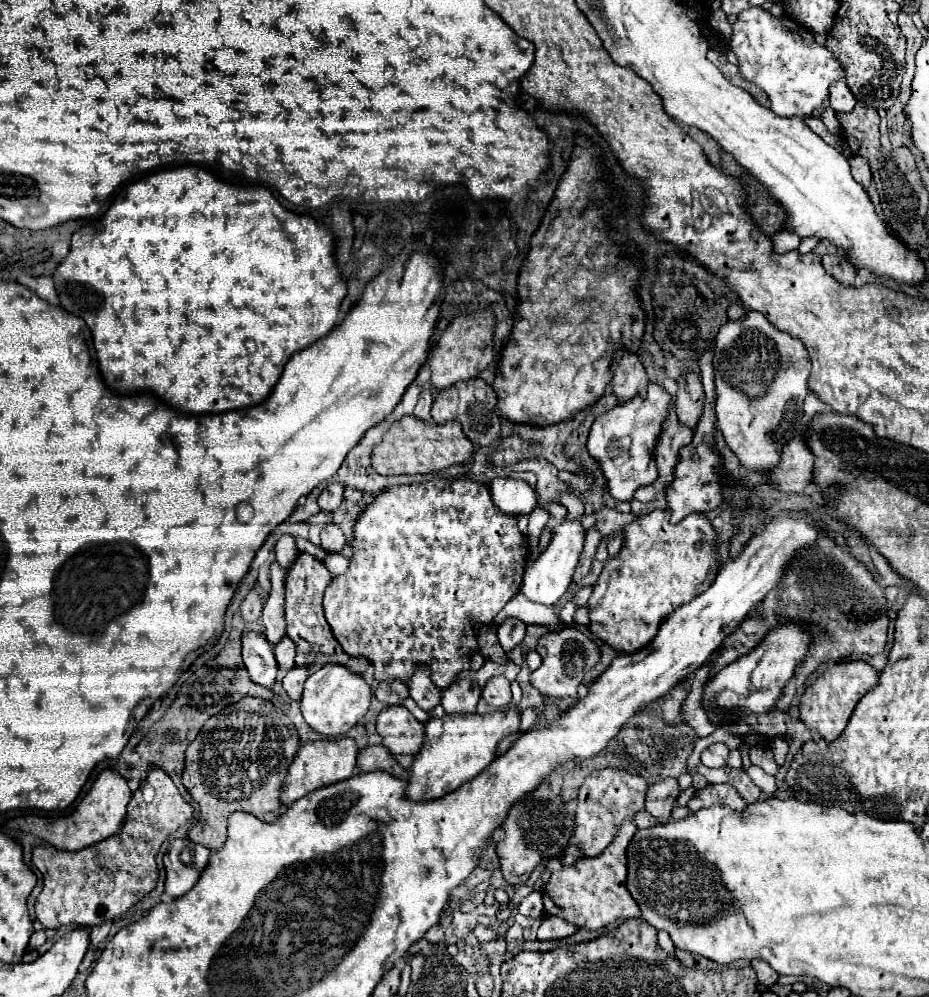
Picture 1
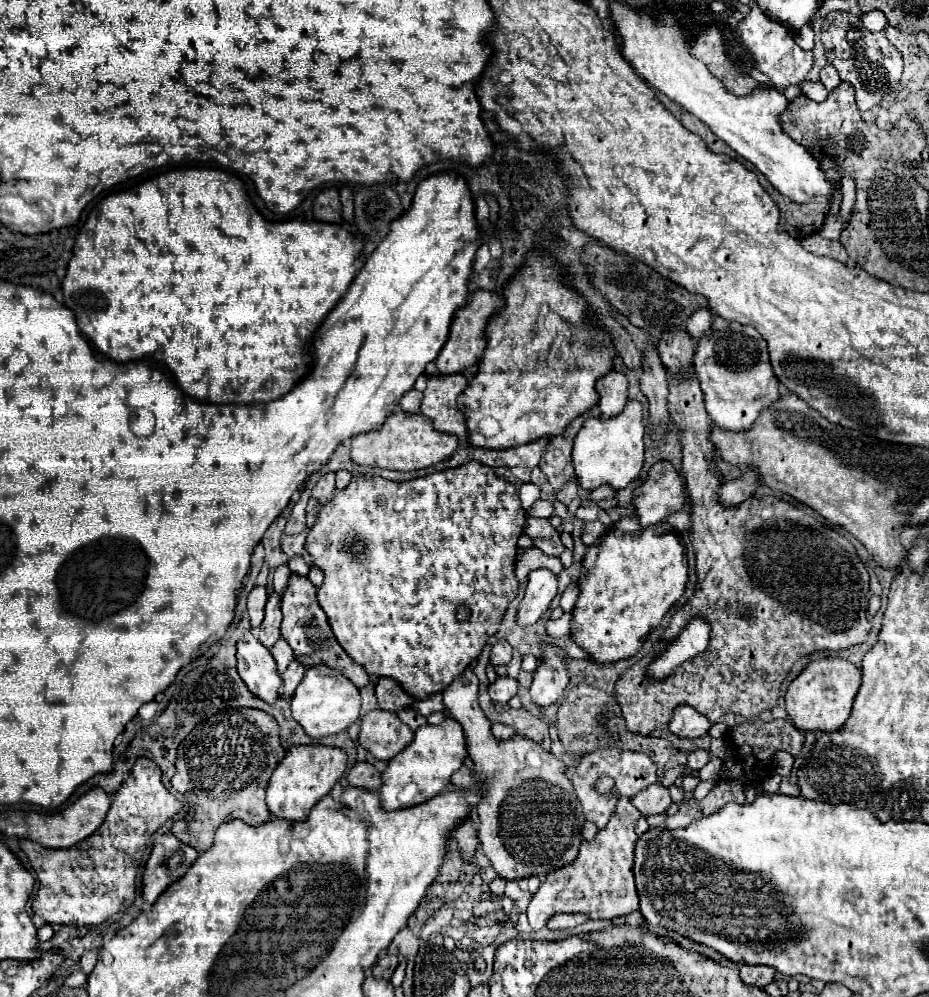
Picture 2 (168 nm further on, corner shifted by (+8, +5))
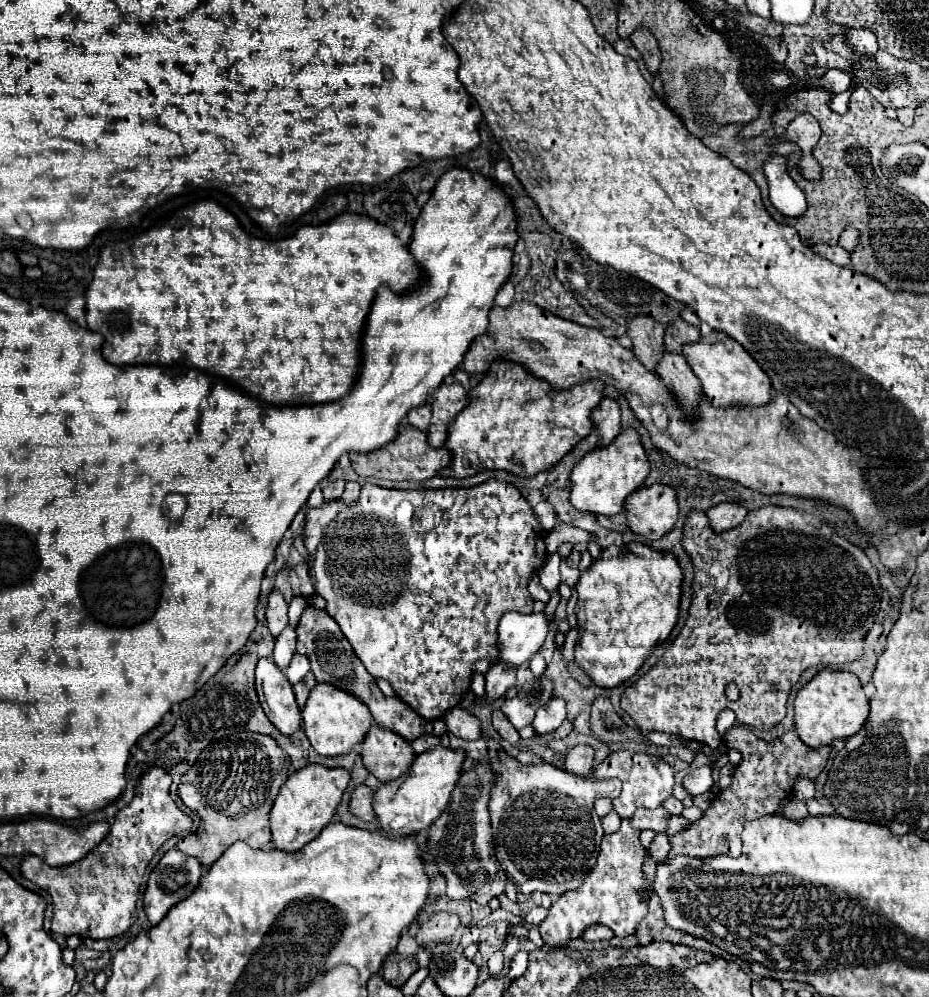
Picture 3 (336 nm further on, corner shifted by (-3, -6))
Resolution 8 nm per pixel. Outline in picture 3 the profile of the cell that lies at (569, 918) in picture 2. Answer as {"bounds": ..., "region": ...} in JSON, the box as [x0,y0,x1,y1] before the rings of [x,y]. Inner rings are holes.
{"bounds":[581,923,613,941],"region":[[[597,923],[597,925],[587,927],[581,939],[583,939],[583,941],[599,941],[599,939],[611,939],[611,937],[613,937],[613,931],[611,931],[609,927]]]}

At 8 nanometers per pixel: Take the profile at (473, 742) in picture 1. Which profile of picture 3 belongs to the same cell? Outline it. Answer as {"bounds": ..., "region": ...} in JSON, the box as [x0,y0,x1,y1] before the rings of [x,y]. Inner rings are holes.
{"bounds":[373,745,467,835],"region":[[[437,745],[419,753],[407,775],[383,783],[377,789],[373,803],[373,809],[381,821],[383,831],[389,835],[411,835],[427,829],[447,807],[449,795],[461,777],[465,757],[467,753],[463,749]]]}

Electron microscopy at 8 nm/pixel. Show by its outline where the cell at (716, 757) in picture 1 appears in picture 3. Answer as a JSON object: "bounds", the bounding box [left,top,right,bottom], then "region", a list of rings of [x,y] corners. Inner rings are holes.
{"bounds":[683,765,713,795],"region":[[[703,765],[703,767],[697,767],[697,769],[691,769],[683,781],[685,789],[691,793],[691,795],[701,795],[701,793],[707,793],[713,785],[713,779],[711,779],[711,771],[713,767],[711,765]]]}

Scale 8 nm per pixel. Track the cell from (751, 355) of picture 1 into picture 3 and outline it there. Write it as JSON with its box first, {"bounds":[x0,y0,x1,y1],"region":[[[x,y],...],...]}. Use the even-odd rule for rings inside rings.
{"bounds":[683,331,773,409],"region":[[[711,331],[709,335],[701,337],[701,341],[687,345],[683,349],[687,363],[691,365],[693,373],[701,379],[703,393],[707,395],[709,403],[719,409],[727,407],[761,407],[773,399],[771,395],[771,379],[761,369],[761,365],[743,349],[741,343],[731,339],[721,331]]]}

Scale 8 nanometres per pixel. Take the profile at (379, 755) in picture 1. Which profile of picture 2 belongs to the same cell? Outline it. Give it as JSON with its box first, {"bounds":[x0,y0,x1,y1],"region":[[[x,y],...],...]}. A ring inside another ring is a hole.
{"bounds":[346,762,382,790],"region":[[[356,762],[350,768],[346,778],[348,778],[350,786],[358,786],[358,788],[364,788],[364,790],[378,790],[380,784],[382,784],[376,768],[372,764],[366,764],[366,762]]]}

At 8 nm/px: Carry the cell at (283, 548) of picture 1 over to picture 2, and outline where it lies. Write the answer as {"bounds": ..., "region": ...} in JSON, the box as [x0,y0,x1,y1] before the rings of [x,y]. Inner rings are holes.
{"bounds":[274,566,290,596],"region":[[[280,566],[280,568],[276,568],[276,572],[274,572],[274,592],[276,592],[278,596],[284,594],[286,586],[288,586],[288,578],[290,578],[290,570],[288,570],[288,566]]]}

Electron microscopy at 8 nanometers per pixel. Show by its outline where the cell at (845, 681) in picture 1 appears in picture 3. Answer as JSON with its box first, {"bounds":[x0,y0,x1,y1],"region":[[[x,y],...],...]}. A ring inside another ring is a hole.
{"bounds":[795,671,869,747],"region":[[[819,671],[795,697],[795,731],[803,743],[811,747],[829,745],[835,739],[855,735],[869,715],[869,699],[859,683],[859,677],[847,671]]]}

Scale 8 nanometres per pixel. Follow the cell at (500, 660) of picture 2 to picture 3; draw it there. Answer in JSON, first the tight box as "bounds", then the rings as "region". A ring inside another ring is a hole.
{"bounds":[485,663,517,701],"region":[[[503,663],[491,665],[491,669],[485,673],[487,701],[495,701],[495,699],[503,697],[509,687],[515,687],[515,681],[517,681],[515,671],[517,671],[515,667],[503,665]]]}

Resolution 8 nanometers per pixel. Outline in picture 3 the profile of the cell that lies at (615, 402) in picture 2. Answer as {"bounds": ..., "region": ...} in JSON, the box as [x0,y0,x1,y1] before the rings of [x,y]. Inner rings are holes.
{"bounds":[591,397,621,445],"region":[[[605,397],[599,407],[597,407],[597,413],[591,415],[595,427],[599,429],[601,437],[603,437],[603,445],[611,443],[619,433],[621,433],[621,407],[619,407],[619,401],[617,399],[611,399],[611,397]]]}

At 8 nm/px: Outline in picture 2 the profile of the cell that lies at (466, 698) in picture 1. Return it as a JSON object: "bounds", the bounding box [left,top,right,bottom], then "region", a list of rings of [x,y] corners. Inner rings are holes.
{"bounds":[444,668,584,880],"region":[[[466,668],[444,692],[444,706],[454,720],[458,720],[464,728],[468,756],[474,762],[474,778],[478,786],[478,816],[480,828],[478,838],[482,844],[484,854],[492,862],[496,874],[504,880],[520,880],[526,876],[546,876],[556,868],[568,866],[576,860],[578,848],[582,844],[582,828],[584,828],[584,812],[580,808],[580,800],[572,788],[572,780],[566,776],[566,764],[548,750],[544,750],[534,740],[514,734],[508,740],[496,740],[490,730],[490,720],[484,716],[482,708],[478,706],[478,678],[476,674]]]}

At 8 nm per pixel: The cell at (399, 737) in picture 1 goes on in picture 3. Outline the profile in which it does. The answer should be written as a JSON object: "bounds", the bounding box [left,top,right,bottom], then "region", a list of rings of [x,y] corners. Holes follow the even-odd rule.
{"bounds":[361,725,415,783],"region":[[[373,725],[361,745],[361,757],[369,773],[385,783],[401,777],[411,769],[415,751],[411,743],[395,731]]]}

